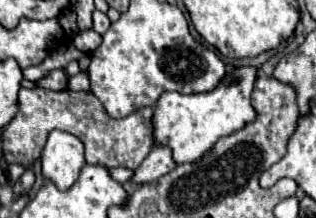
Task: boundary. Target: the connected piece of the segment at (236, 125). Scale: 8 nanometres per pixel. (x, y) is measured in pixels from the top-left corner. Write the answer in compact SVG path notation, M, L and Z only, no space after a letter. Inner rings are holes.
M241 66L229 72L223 82L207 94L161 94L151 118L153 142L167 146L173 152L175 164L199 160L219 138L229 136L231 132L243 128L247 122L255 120L255 110L249 100L255 78L257 70L253 66Z

